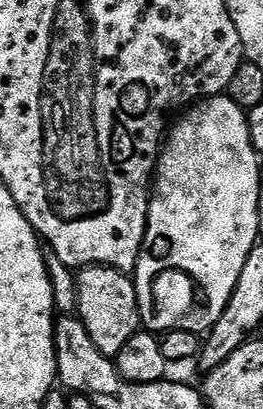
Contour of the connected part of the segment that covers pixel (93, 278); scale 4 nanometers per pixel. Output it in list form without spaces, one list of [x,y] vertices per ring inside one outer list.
[[[84,265],[78,273],[75,301],[79,304],[79,322],[85,331],[89,331],[93,347],[97,347],[101,355],[114,359],[118,357],[121,347],[125,347],[125,343],[129,343],[129,339],[133,339],[133,335],[141,329],[134,280],[119,269],[110,269],[108,265]]]

